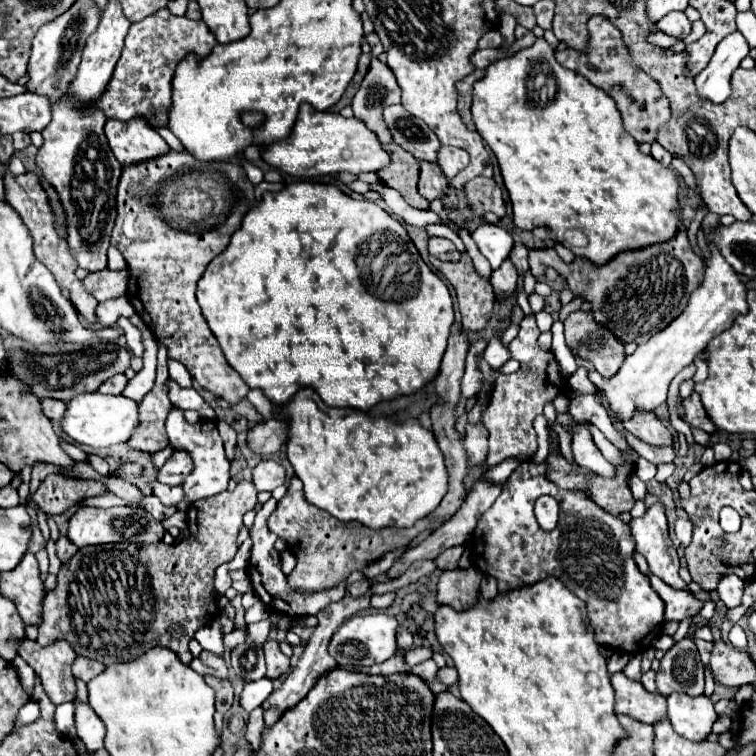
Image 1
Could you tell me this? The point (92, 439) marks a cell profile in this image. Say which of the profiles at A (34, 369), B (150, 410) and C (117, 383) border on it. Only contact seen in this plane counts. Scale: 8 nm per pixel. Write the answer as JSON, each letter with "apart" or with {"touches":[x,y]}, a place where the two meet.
{"A":{"touches":[81,393]},"B":{"touches":[136,425]},"C":{"touches":[108,394]}}

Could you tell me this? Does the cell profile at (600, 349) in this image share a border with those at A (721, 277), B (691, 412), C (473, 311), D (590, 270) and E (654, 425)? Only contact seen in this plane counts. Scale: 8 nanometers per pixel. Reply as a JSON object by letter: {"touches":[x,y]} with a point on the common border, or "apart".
{"A":{"touches":[613,374]},"B":"apart","C":"apart","D":{"touches":[606,328]},"E":"apart"}

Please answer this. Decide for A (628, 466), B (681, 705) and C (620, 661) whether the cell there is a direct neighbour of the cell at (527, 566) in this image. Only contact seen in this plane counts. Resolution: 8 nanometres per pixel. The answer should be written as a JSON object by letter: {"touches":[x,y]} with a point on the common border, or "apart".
{"A":{"touches":[578,490]},"B":"apart","C":{"touches":[622,651]}}

